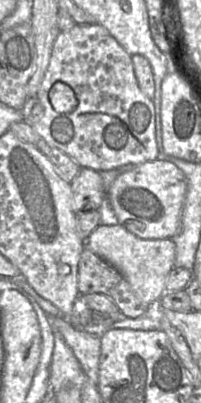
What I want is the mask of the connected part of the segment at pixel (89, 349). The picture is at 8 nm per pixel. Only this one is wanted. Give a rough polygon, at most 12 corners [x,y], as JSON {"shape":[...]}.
{"shape":[[50,317],[86,377],[98,382],[101,336]]}

